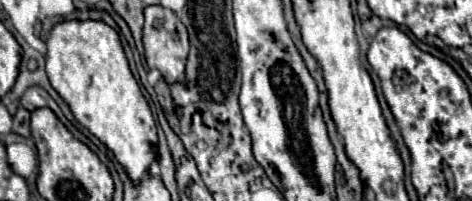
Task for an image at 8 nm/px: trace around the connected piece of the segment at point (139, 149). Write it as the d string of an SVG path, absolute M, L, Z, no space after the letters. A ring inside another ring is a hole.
M62 22L48 38L46 74L82 128L94 134L116 156L132 184L138 184L156 160L156 124L146 98L134 80L120 38L104 22Z

